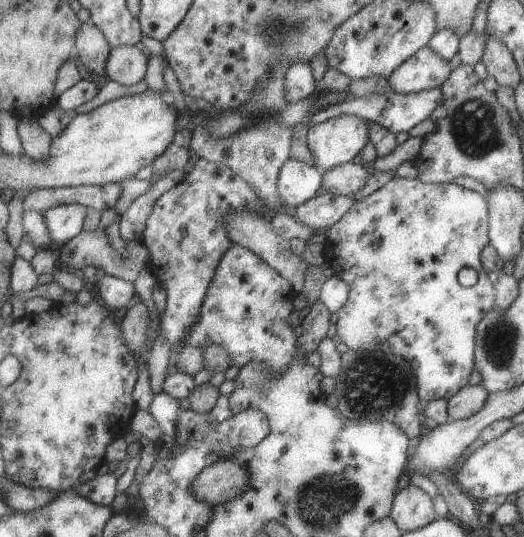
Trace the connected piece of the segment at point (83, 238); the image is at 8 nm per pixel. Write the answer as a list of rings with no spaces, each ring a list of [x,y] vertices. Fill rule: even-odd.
[[[98,226],[96,230],[82,230],[82,232],[74,237],[72,240],[68,240],[65,244],[58,246],[58,255],[60,258],[61,266],[66,268],[74,268],[76,270],[84,268],[86,264],[92,264],[92,266],[99,266],[106,274],[114,275],[118,278],[130,281],[131,283],[136,282],[136,275],[145,265],[148,256],[148,250],[144,244],[141,244],[137,240],[129,240],[126,242],[124,250],[127,253],[127,258],[122,258],[120,252],[112,248],[110,244],[110,238],[106,234],[105,228]]]

